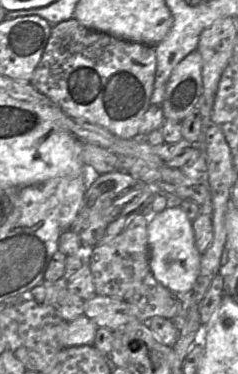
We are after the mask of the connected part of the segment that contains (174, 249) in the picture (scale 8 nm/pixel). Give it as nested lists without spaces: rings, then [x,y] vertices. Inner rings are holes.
[[[180,207],[166,208],[148,222],[149,268],[155,279],[176,294],[190,294],[198,279],[202,255],[195,246],[192,222]]]

